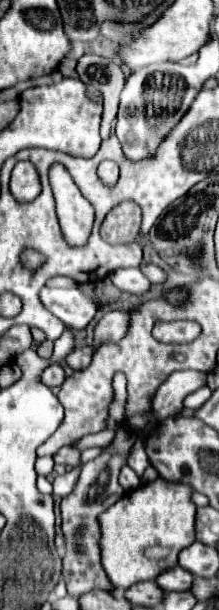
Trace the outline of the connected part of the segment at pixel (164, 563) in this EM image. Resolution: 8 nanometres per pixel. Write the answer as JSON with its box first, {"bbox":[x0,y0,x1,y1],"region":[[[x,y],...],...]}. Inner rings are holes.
{"bbox":[100,477,196,591],"region":[[[162,477],[128,491],[100,517],[102,527],[102,567],[116,591],[126,591],[140,581],[152,581],[160,573],[178,565],[178,553],[196,541],[196,505],[190,485],[166,481]],[[154,547],[164,547],[164,553],[150,553]]]}

